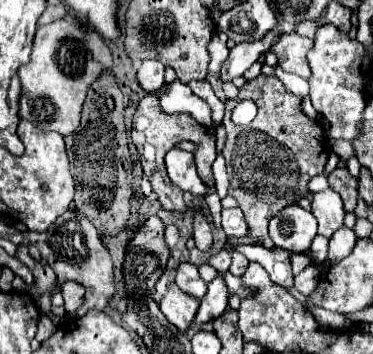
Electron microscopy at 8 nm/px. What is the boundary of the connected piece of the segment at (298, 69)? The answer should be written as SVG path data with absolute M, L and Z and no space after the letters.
M297 32L283 34L279 38L279 44L271 48L277 54L277 60L285 72L297 74L301 78L309 78L309 64L307 64L307 52L313 48L313 40L307 36L299 36Z

